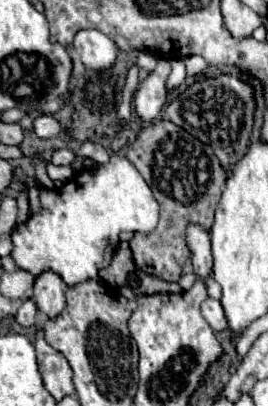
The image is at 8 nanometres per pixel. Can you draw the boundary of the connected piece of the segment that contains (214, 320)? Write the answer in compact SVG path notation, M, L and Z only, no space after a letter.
M206 299L202 303L202 315L204 319L208 321L208 325L214 329L214 331L224 331L228 329L228 321L226 321L226 315L224 315L224 309L222 309L222 303L216 301L216 299Z

